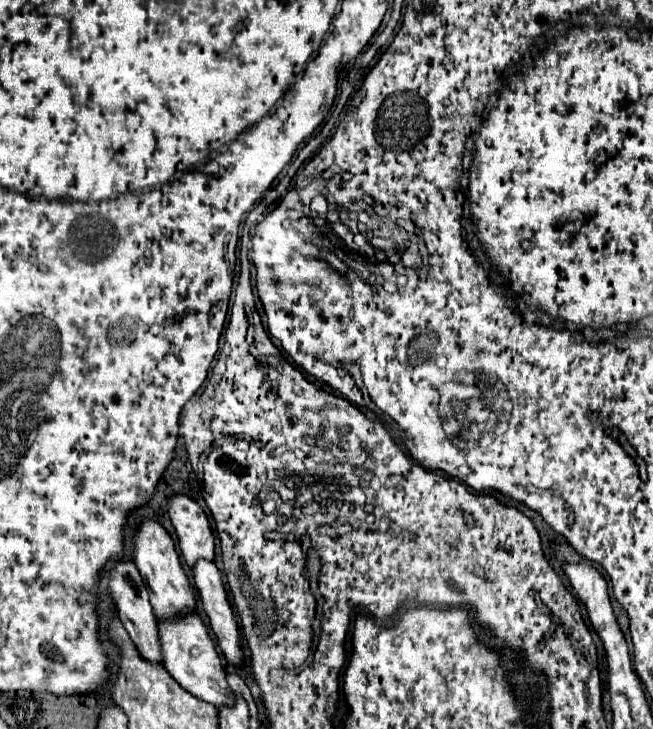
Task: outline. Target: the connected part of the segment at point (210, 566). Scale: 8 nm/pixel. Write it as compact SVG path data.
M196 560L192 574L194 574L194 586L200 594L202 608L210 618L212 632L216 634L226 660L232 664L242 664L244 656L238 642L238 622L234 618L216 564L210 560Z

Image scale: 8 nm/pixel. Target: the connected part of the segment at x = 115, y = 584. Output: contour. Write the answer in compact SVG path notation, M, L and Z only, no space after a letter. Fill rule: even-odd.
M132 560L116 562L116 566L108 574L108 588L110 588L110 594L112 594L114 602L116 602L116 606L118 606L120 620L122 620L124 628L128 630L132 642L138 646L140 654L150 662L160 662L162 652L160 652L160 644L158 644L156 616L152 612L152 606L150 606L150 600L148 600L148 590L144 586L144 580L142 580L136 564Z

